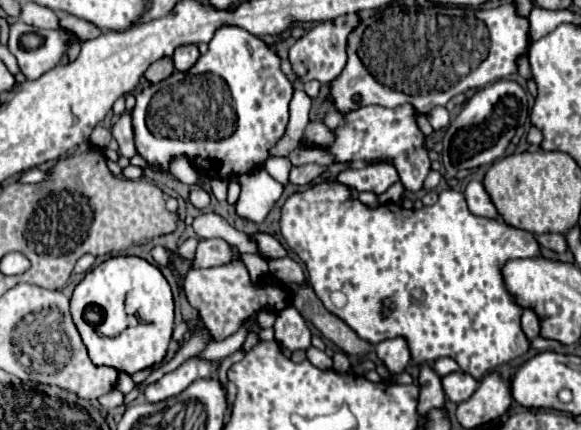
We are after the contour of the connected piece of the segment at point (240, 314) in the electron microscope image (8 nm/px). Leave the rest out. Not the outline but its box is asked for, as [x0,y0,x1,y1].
[185,259,293,341]

